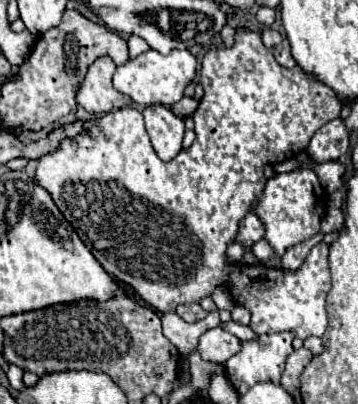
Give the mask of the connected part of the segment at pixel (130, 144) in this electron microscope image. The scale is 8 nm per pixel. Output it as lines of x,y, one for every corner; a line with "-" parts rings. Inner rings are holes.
239,30
237,32
237,38
235,38
235,44
231,48
213,48
205,54
203,58
203,68
201,68
201,84
205,88
205,96
201,98
198,108
192,116
194,121
194,130
196,134
195,142
181,150
173,160
169,162
163,162
155,152
153,152
153,146
151,146
151,140
149,140
149,134
145,130
145,120
141,116
141,112
137,112
137,108
131,108
131,106
125,106
125,108
119,108
119,110
111,110
103,116
97,116
97,118
91,118
91,120
85,120
83,122
83,134
77,134
75,138
65,138
61,140
61,146
49,154
45,154
41,160
39,160
39,166
37,166
37,172
35,172
35,180
37,184
41,184
53,198
53,202
57,204
57,208
61,210
61,214
69,220
69,224
75,228
75,232
79,234
79,238
85,242
85,246
93,252
93,256
101,262
101,266
117,280
133,286
139,296
149,302
155,310
159,312
175,312
177,306
181,304
189,304
189,302
199,302
201,298
205,296
211,296
213,290
217,286
229,286
229,294
233,296
233,300
245,308
249,308
251,312
251,330
255,334
273,334
273,332
293,332
295,336
299,338
307,338
307,336
323,336
323,330
327,328
327,314
325,314
325,298
331,290
331,278
329,278
329,264
327,264
327,256
329,256
329,246
325,242
313,246
313,250
309,252
309,256
305,258
305,262
301,264
299,270
295,272
285,272
283,268
269,268
269,266
263,266
263,264
229,264
227,260
227,244
231,244
237,236
237,230
239,230
239,222
249,214
249,210
257,204
259,200
259,194
263,192
265,188
265,174
263,174
263,166
265,162
283,162
283,160
289,160
293,156
297,156
299,152
303,152
307,146
309,146
309,140
313,138
313,134
327,122
331,122
333,118
339,116
341,112
341,102
335,94
335,90
331,90
329,86
321,84
313,74
307,74
303,72
299,66
295,68
285,68
281,66
275,56
263,46
261,42
261,34
257,32
251,32
251,30
-
231,90
237,90
237,94
231,94

